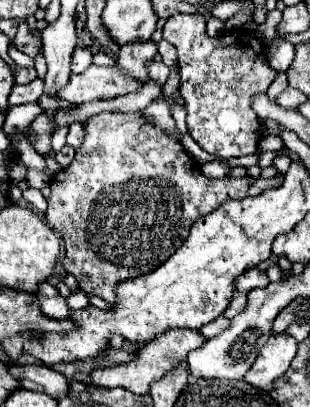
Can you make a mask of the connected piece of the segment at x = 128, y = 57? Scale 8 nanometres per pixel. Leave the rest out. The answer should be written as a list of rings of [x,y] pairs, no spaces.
[[[148,41],[148,43],[136,43],[136,47],[122,47],[118,51],[118,69],[122,69],[128,77],[144,85],[148,81],[148,61],[154,59],[158,53],[158,47]]]

